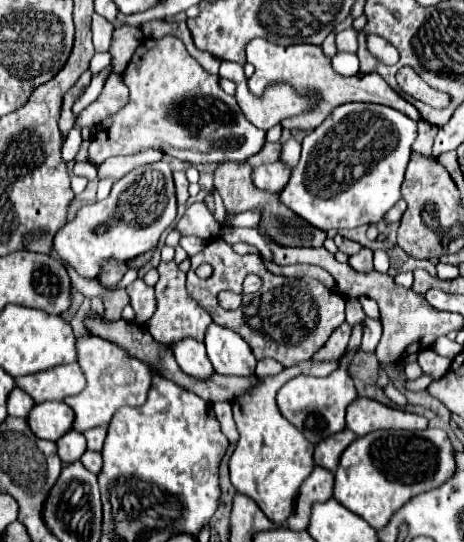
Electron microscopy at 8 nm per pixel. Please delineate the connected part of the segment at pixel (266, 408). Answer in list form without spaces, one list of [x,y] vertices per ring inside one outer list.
[[[309,359],[307,363],[303,361],[301,365],[293,365],[275,377],[261,379],[261,385],[257,385],[253,393],[245,393],[245,397],[237,397],[233,401],[233,417],[241,437],[229,459],[231,483],[239,493],[251,497],[273,523],[285,523],[291,517],[299,487],[303,485],[305,477],[313,473],[315,467],[313,443],[307,441],[303,433],[295,429],[295,425],[281,417],[275,403],[275,395],[279,387],[285,385],[285,381],[293,379],[295,375],[301,375],[303,371],[305,375],[323,377],[329,375],[333,369],[337,369],[337,363],[315,363]]]

